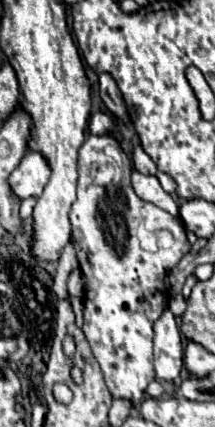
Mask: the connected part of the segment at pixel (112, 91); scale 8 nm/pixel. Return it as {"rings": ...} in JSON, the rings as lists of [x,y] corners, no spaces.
{"rings":[[[100,73],[100,97],[102,97],[104,105],[112,111],[112,115],[116,115],[122,121],[128,119],[122,95],[118,93],[118,85],[110,73]]]}

